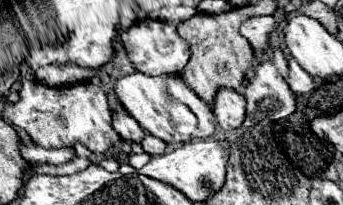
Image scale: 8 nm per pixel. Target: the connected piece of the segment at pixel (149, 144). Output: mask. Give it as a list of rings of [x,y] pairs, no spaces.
[[[145,133],[145,137],[141,139],[141,147],[143,147],[143,151],[149,153],[149,155],[161,155],[167,145],[165,145],[165,141],[161,141],[161,139]]]

